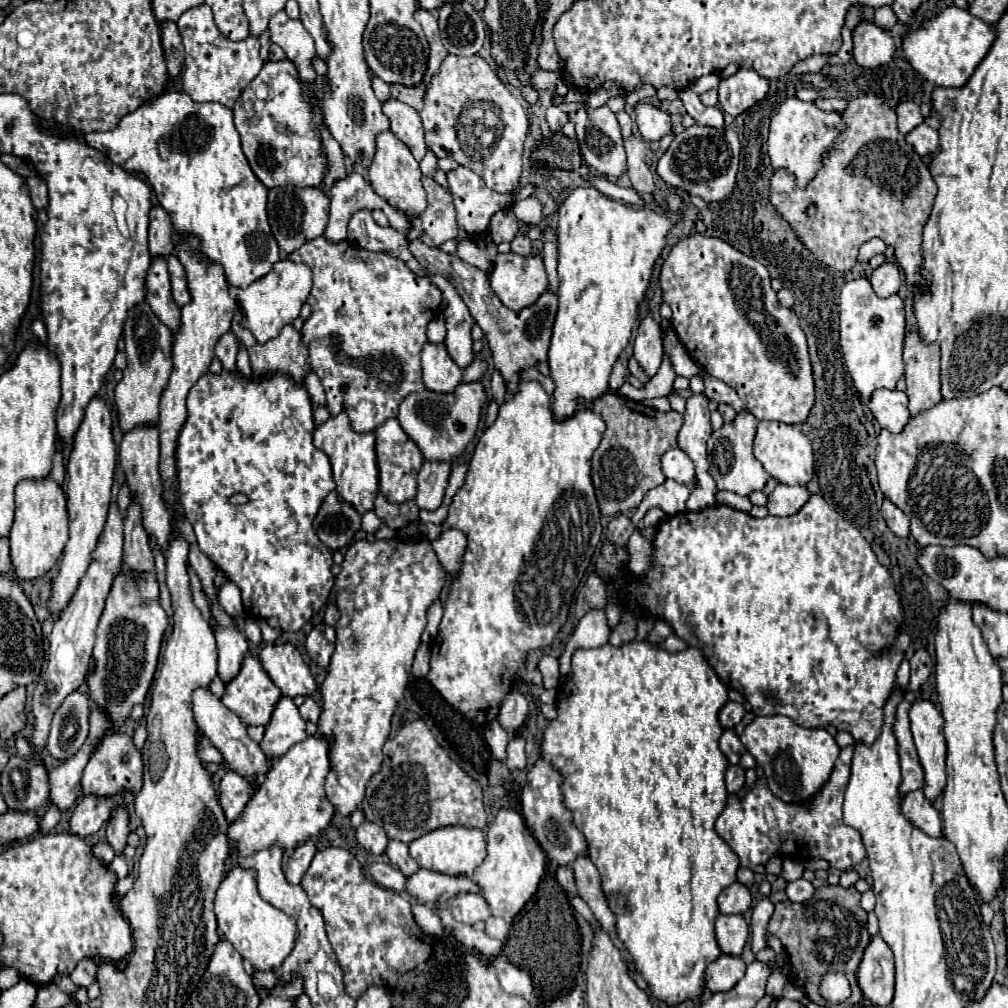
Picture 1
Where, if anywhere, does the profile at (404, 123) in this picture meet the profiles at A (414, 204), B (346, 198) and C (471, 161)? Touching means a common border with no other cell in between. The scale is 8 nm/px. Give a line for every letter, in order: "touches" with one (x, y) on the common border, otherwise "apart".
A: touches (405, 144)
B: apart
C: touches (423, 130)

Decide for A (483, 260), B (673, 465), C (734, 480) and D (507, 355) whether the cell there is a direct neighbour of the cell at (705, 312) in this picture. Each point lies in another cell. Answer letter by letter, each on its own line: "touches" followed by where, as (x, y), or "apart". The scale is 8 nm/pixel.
A: apart
B: apart
C: touches (752, 414)
D: apart

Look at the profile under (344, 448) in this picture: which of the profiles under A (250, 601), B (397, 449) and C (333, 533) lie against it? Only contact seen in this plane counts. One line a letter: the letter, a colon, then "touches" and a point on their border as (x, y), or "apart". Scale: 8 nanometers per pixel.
A: touches (326, 456)
B: touches (375, 461)
C: touches (345, 503)

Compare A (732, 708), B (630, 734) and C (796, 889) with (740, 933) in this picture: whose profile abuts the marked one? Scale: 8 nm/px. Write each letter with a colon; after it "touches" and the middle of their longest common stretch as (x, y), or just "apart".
A: apart
B: touches (715, 936)
C: apart

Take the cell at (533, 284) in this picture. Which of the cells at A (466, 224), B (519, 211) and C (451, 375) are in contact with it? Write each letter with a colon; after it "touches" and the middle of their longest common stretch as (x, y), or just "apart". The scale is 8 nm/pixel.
A: apart
B: apart
C: apart

